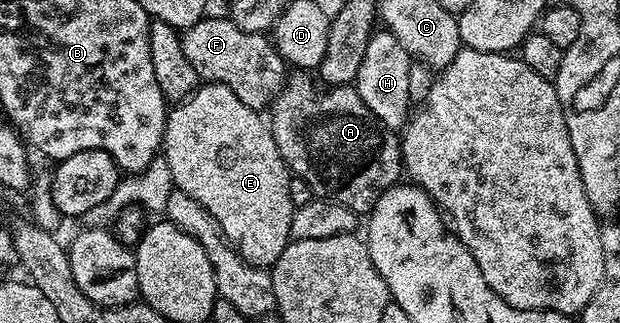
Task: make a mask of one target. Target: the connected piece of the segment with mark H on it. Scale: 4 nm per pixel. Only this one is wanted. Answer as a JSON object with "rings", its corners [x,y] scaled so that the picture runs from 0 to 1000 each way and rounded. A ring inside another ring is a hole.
{"rings":[[[624,87],[608,90],[597,136],[590,136],[590,173],[584,173],[584,211],[577,211],[571,263],[590,334],[597,334],[597,347],[603,347],[606,368],[626,402],[645,409],[658,387],[663,319],[661,217],[666,195],[665,170],[655,161],[655,149],[648,149],[648,136],[642,136],[642,124]]]}

